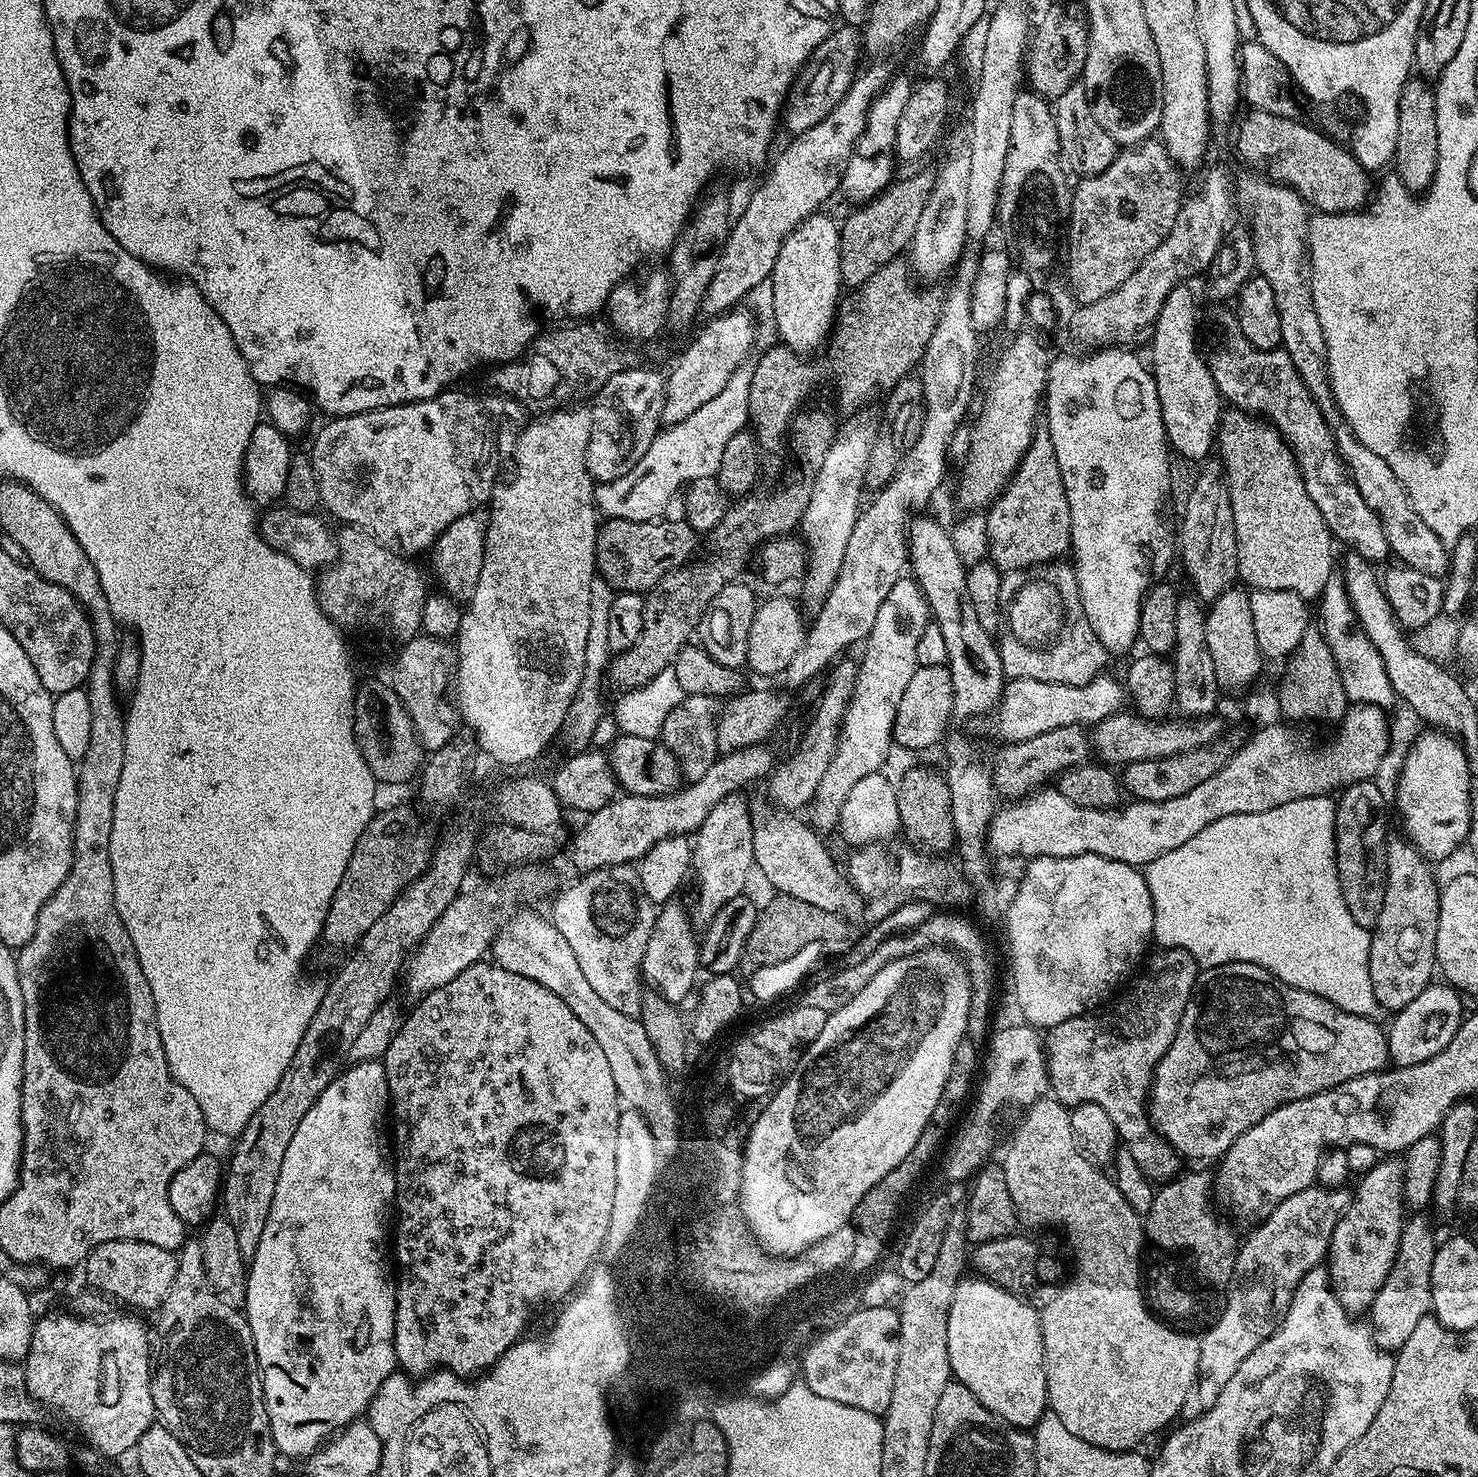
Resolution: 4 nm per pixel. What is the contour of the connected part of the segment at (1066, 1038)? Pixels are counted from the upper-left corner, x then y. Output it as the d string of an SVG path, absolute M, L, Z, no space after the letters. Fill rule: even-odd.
M1160 948L1157 953L1152 961L1147 961L1148 973L1109 1012L1104 1012L1101 1016L1075 1016L1047 1029L1044 1050L1051 1095L1065 1106L1075 1105L1077 1102L1102 1106L1102 1110L1110 1114L1110 1122L1114 1122L1117 1137L1122 1141L1123 1147L1130 1150L1135 1162L1149 1180L1167 1182L1181 1175L1182 1157L1153 1128L1146 1093L1151 1089L1152 1075L1158 1062L1166 1054L1166 1050L1170 1050L1170 1042L1174 1042L1174 1034L1186 1010L1186 1002L1192 997L1192 987L1196 985L1198 965L1195 958L1181 948Z

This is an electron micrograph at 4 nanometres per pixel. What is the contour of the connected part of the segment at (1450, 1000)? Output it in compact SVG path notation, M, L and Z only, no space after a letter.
M1433 982L1428 985L1410 1006L1400 1009L1391 1017L1392 1025L1387 1025L1388 1059L1393 1065L1405 1068L1414 1066L1423 1060L1437 1056L1450 1046L1450 1038L1460 1028L1462 1011L1460 1012L1461 993L1444 982Z

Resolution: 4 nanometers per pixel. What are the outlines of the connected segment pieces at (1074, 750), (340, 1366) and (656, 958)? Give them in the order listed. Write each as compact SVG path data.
M1071 724L1070 726L1058 726L1058 730L1046 730L1046 734L1038 734L1029 740L1005 743L1003 747L1004 749L993 758L992 764L990 763L993 786L1001 797L1004 795L1008 796L1006 798L1021 798L1055 781L1060 773L1068 768L1085 763L1090 756L1090 736L1081 725Z
M368 1060L368 1061L362 1061L362 1062L360 1062L360 1063L353 1063L353 1064L352 1064L352 1065L351 1065L351 1066L348 1066L348 1067L346 1067L346 1068L348 1068L348 1069L346 1069L346 1070L345 1070L345 1072L344 1072L344 1069L343 1069L343 1071L341 1071L341 1072L340 1072L340 1073L339 1073L339 1074L338 1074L338 1075L336 1075L336 1077L335 1077L335 1078L333 1078L333 1079L332 1079L332 1081L331 1081L331 1082L330 1082L330 1086L326 1086L326 1090L322 1090L322 1094L321 1094L321 1095L320 1095L320 1097L319 1097L319 1098L318 1098L318 1102L314 1102L314 1106L310 1106L310 1110L306 1110L306 1118L302 1118L302 1122L298 1122L298 1130L294 1130L294 1138L290 1138L290 1146L286 1146L286 1158L282 1158L282 1170L278 1170L278 1182L277 1182L277 1183L276 1183L276 1185L275 1185L275 1186L274 1186L274 1202L273 1202L273 1203L272 1203L272 1205L271 1205L271 1206L270 1206L270 1214L269 1214L269 1215L268 1215L268 1217L267 1217L267 1218L266 1218L266 1230L262 1230L262 1242L258 1242L258 1246L257 1246L257 1247L256 1247L256 1253L255 1253L255 1254L254 1254L254 1258L253 1258L253 1259L252 1259L252 1261L251 1261L251 1262L250 1262L250 1267L249 1267L249 1268L248 1268L248 1269L247 1269L247 1273L248 1273L248 1285L247 1285L247 1286L246 1286L246 1298L245 1298L245 1299L244 1299L244 1302L243 1302L243 1305L242 1305L242 1311L243 1311L243 1313L244 1313L244 1315L245 1315L245 1316L247 1316L247 1318L248 1318L248 1325L249 1325L249 1326L250 1326L250 1330L251 1330L251 1331L252 1331L252 1337L253 1337L253 1338L254 1338L254 1346L255 1346L255 1347L256 1347L256 1357L257 1357L257 1358L258 1358L258 1366L259 1366L259 1367L260 1367L260 1377L261 1377L261 1378L262 1378L262 1395L263 1395L263 1398L264 1398L264 1401L265 1401L265 1402L266 1402L266 1414L267 1414L267 1415L268 1415L268 1417L269 1417L269 1418L270 1418L270 1430L271 1430L271 1431L272 1431L272 1437L273 1437L273 1438L274 1438L274 1442L275 1442L275 1443L276 1443L276 1450L277 1450L277 1453L279 1453L279 1455L280 1455L280 1456L281 1456L281 1457L284 1457L284 1456L289 1456L289 1458L290 1458L290 1459L292 1459L292 1460L300 1460L300 1459L301 1459L301 1460L300 1460L300 1461L303 1461L303 1460L304 1460L304 1459L305 1459L305 1458L307 1458L307 1457L309 1457L309 1456L313 1456L313 1454L314 1454L314 1453L315 1453L315 1452L319 1452L319 1451L320 1451L320 1449L321 1449L321 1448L323 1448L323 1447L324 1447L324 1445L325 1445L325 1443L326 1443L326 1441L327 1441L327 1440L328 1440L328 1439L329 1439L329 1438L331 1438L331 1437L333 1437L333 1436L335 1436L335 1435L336 1435L336 1433L337 1433L337 1432L339 1432L339 1431L341 1431L341 1430L343 1430L343 1429L345 1429L345 1428L347 1428L347 1427L348 1427L348 1425L349 1425L349 1424L353 1424L353 1423L354 1423L354 1421L355 1421L355 1420L359 1420L359 1419L361 1419L361 1417L363 1417L363 1416L364 1416L364 1415L365 1415L365 1413L367 1413L367 1410L368 1410L368 1408L369 1408L369 1406L370 1406L370 1405L371 1405L371 1404L372 1404L372 1399L373 1399L373 1398L374 1398L374 1397L376 1397L376 1395L377 1395L377 1394L378 1394L378 1390L379 1390L379 1389L380 1389L380 1387L381 1387L381 1386L382 1386L382 1382L386 1382L386 1378L387 1378L387 1377L388 1377L388 1376L391 1376L391 1375L392 1375L392 1373L393 1373L393 1372L395 1372L395 1371L397 1371L397 1368L398 1368L398 1365L397 1365L397 1363L396 1363L396 1351L395 1351L395 1350L394 1350L394 1322L395 1322L395 1321L396 1321L396 1280L395 1280L395 1279L394 1279L394 1264L393 1264L393 1261L392 1261L392 1260L391 1260L391 1259L390 1259L390 1248L389 1248L389 1245L388 1245L388 1248L387 1248L387 1246L386 1246L386 1245L384 1245L384 1243L386 1243L386 1242L387 1242L387 1240L388 1240L388 1243L389 1243L389 1240L390 1240L390 1221L391 1221L391 1220L392 1220L392 1219L393 1219L393 1216L394 1216L394 1201L395 1201L395 1198L396 1198L396 1170L395 1170L395 1167L394 1167L394 1160L393 1160L393 1157L392 1157L392 1156L391 1156L391 1155L390 1155L390 1136L389 1136L389 1133L388 1133L388 1136L387 1136L387 1134L386 1134L386 1133L384 1133L384 1116L385 1116L385 1120L386 1120L386 1113L387 1113L387 1112L388 1112L388 1111L389 1111L389 1108L390 1108L390 1101L389 1101L389 1099L388 1099L388 1083L387 1083L387 1082L386 1082L386 1070L385 1070L385 1069L384 1069L384 1066L383 1066L383 1063L381 1063L381 1061L380 1061L380 1060Z
M669 902L657 911L656 925L650 934L650 942L646 942L646 954L640 967L647 987L658 993L669 1003L680 1006L691 994L696 982L699 963L699 947L697 937L694 938L694 920L682 905Z

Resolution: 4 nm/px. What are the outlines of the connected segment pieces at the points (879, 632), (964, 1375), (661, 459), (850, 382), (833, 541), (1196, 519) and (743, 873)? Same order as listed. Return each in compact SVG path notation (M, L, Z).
M902 578L886 594L874 630L870 630L863 645L864 656L860 658L855 688L848 700L847 710L840 724L839 738L830 765L826 768L810 805L811 825L820 832L832 831L839 825L842 806L850 789L868 774L881 771L894 746L892 738L894 718L902 700L907 683L913 678L917 662L918 638L930 623L928 599L915 579Z
M972 1274L954 1290L946 1322L946 1350L953 1377L966 1385L986 1410L1021 1430L1034 1429L1048 1408L1040 1312L1032 1308L1021 1296Z
M746 372L733 374L720 394L715 398L710 398L710 401L690 414L690 418L658 431L654 442L650 442L650 450L646 450L646 454L642 454L642 458L638 458L634 470L622 474L622 478L614 478L614 482L609 484L597 483L595 485L596 507L599 515L604 518L629 520L630 522L659 520L667 513L664 511L667 510L672 495L676 491L677 495L682 486L687 486L698 478L716 476L720 471L722 455L723 451L726 450L727 443L730 442L734 434L743 431L749 421L749 378L750 374Z
M897 258L891 260L890 262L886 262L882 265L881 268L876 271L876 273L868 279L867 282L861 284L859 286L853 287L851 289L852 293L845 295L843 299L841 299L838 305L838 323L834 328L834 340L836 336L836 340L840 344L848 344L852 343L852 349L848 348L836 348L832 352L832 368L836 372L840 372L840 377L836 380L836 400L840 403L840 408L844 412L848 412L847 414L856 414L861 411L860 408L864 403L867 402L868 399L871 398L872 395L875 394L876 391L879 390L880 387L885 384L885 386L891 386L897 384L900 379L906 375L909 375L919 365L920 359L924 356L924 351L926 350L926 346L930 342L930 334L934 334L934 326L938 322L938 318L940 317L940 306L942 303L941 293L936 293L932 288L916 288L917 281L914 279L913 273L910 271L910 264L907 259Z
M853 415L849 419L852 421L837 431L830 450L826 450L826 462L822 462L818 474L812 480L810 506L806 506L806 514L800 520L798 532L806 545L808 563L799 585L799 599L812 614L819 612L824 605L838 578L838 570L842 570L846 542L850 542L850 530L854 530L854 522L861 507L860 495L866 491L864 475L870 462L870 446L876 440L878 420L877 417L864 415Z
M1208 458L1199 468L1200 473L1184 500L1184 521L1178 524L1178 554L1184 558L1184 568L1192 579L1191 591L1201 601L1211 602L1237 583L1238 542L1223 463L1219 459Z
M743 791L734 792L732 794L726 794L726 798L723 798L714 808L710 811L710 814L706 815L706 820L702 822L699 829L694 833L694 847L692 849L692 864L691 871L696 876L696 912L694 908L694 920L697 925L706 926L712 919L718 914L718 910L722 910L722 906L726 906L726 902L730 902L734 898L738 898L745 891L744 888L748 884L748 875L754 872L754 842L752 841L752 804L750 800L744 797Z

